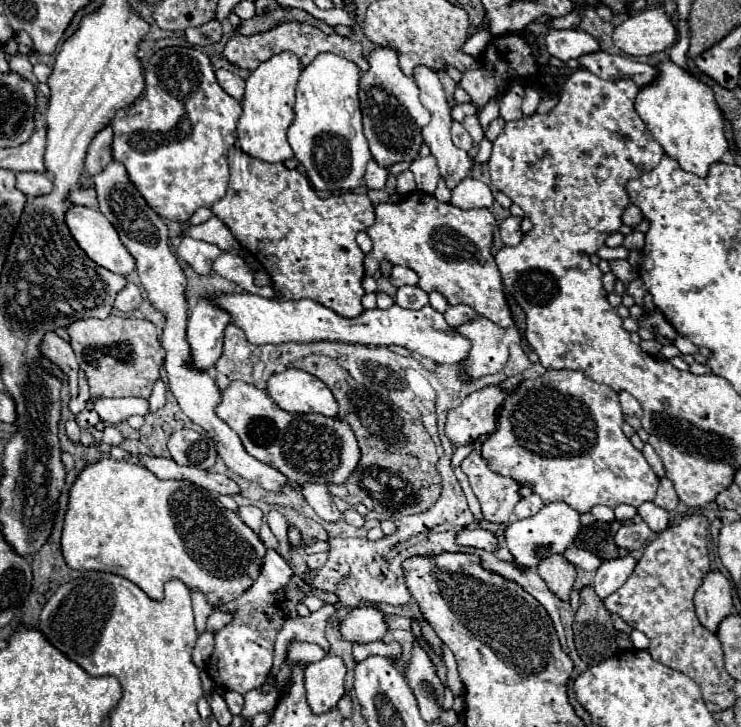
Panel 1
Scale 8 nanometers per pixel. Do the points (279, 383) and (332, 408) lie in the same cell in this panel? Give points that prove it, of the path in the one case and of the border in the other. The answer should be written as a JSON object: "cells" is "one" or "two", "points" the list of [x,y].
{"cells":"one","points":[[306,393]]}

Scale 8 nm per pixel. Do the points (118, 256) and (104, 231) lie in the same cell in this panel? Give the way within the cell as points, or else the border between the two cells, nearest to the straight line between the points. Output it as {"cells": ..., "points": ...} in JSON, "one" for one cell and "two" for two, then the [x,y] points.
{"cells":"one","points":[[110,245]]}

